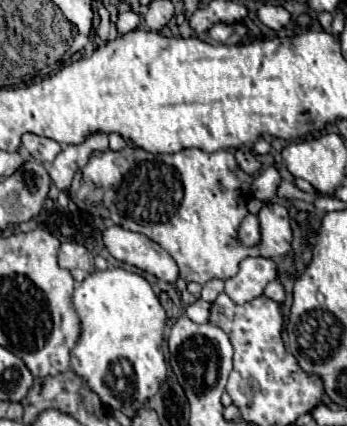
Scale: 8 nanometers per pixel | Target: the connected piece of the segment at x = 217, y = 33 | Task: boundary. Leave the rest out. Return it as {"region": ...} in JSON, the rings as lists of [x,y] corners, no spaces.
{"region":[[[215,24],[209,28],[209,38],[213,38],[215,42],[225,42],[231,34],[233,34],[233,26],[229,24]]]}

